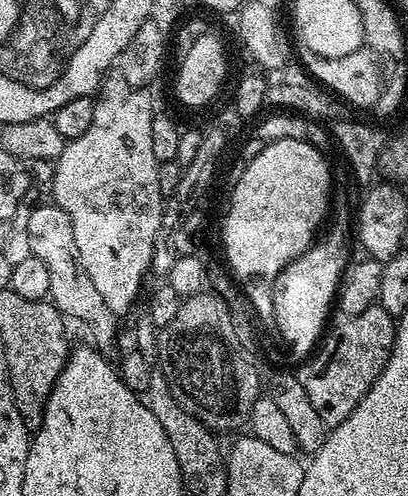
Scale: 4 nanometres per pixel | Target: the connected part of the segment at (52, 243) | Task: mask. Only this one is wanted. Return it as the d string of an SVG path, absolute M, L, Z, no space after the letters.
M48 202L33 209L25 226L30 255L42 261L48 269L49 288L48 297L52 305L58 307L61 314L68 319L75 318L91 330L98 349L108 352L115 344L113 335L117 332L114 318L116 313L105 304L104 297L97 291L97 286L82 272L76 256L76 241L73 240L72 222L68 214L59 206Z

